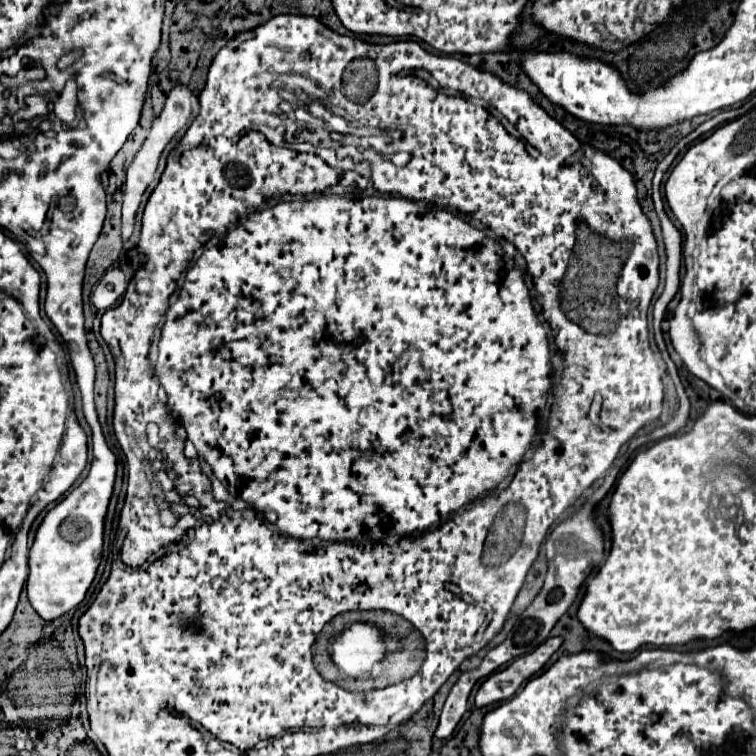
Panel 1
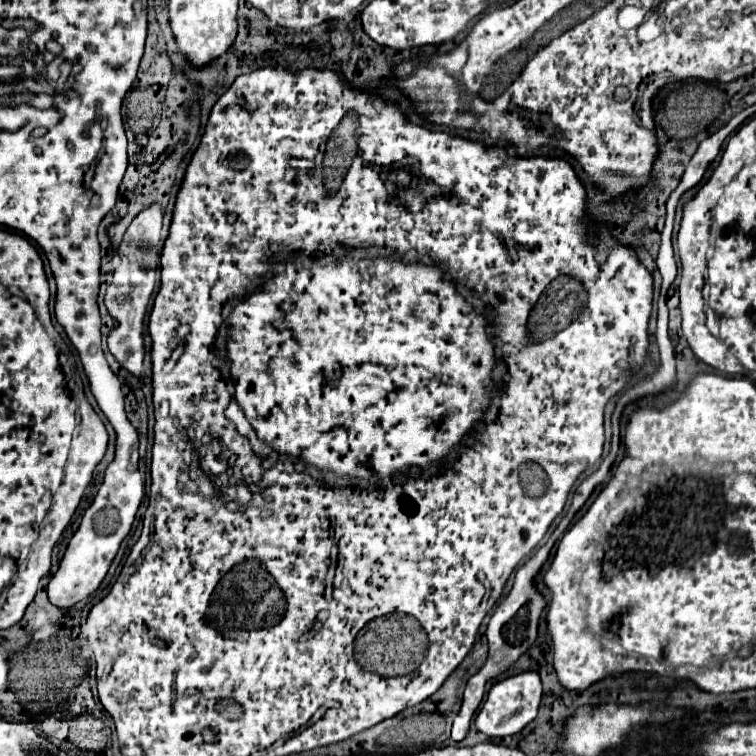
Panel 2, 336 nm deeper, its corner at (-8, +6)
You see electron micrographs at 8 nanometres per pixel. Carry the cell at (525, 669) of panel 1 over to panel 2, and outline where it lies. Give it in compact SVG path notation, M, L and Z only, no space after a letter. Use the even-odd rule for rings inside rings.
M528 671L528 673L508 677L490 689L490 693L476 717L476 727L478 727L478 731L482 731L488 737L516 735L538 715L540 699L542 699L542 683L540 683L538 673Z

